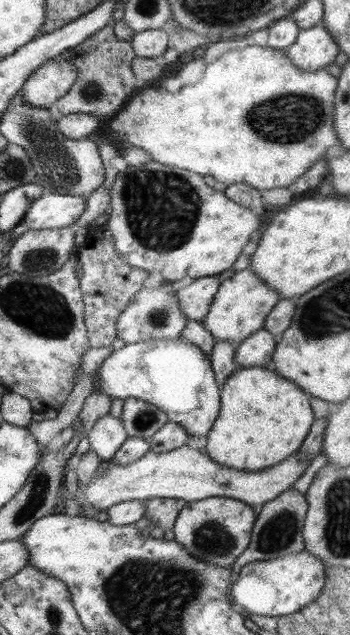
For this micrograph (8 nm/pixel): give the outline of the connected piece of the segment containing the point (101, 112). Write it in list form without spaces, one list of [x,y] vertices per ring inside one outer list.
[[[110,23],[87,38],[87,41],[69,50],[69,54],[68,60],[77,67],[79,76],[69,92],[57,101],[57,108],[61,114],[67,116],[83,113],[97,118],[115,116],[137,90],[136,78],[131,72],[131,62],[136,56],[131,42],[119,40],[115,35],[113,24]]]

